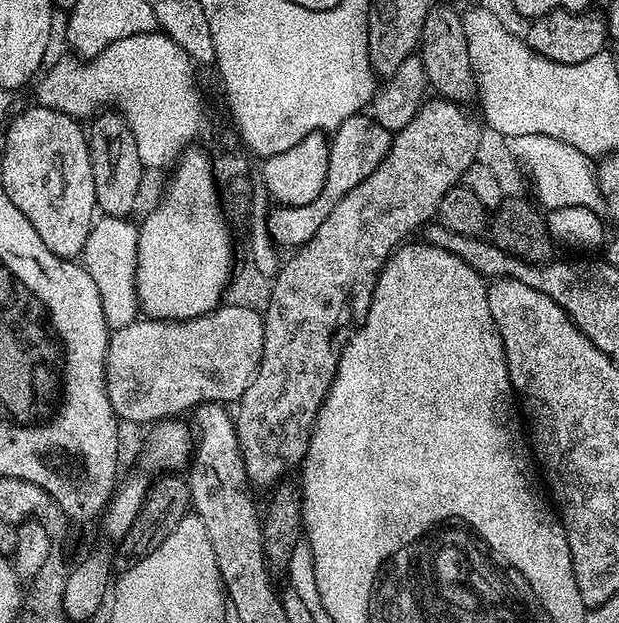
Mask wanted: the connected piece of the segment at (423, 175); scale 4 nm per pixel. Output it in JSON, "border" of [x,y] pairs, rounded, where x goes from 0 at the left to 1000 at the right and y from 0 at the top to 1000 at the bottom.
{"border":[[[725,161],[695,162],[683,162],[667,193],[635,217],[625,249],[606,274],[554,315],[523,360],[511,368],[511,376],[480,396],[470,406],[475,409],[457,424],[456,435],[441,441],[441,490],[436,491],[436,506],[423,514],[423,576],[394,636],[381,647],[384,665],[381,658],[376,666],[397,769],[405,782],[441,783],[451,778],[464,766],[462,753],[473,742],[475,746],[486,743],[494,734],[501,695],[514,673],[514,657],[533,628],[546,571],[569,535],[575,512],[601,482],[607,441],[624,425],[624,416],[661,384],[656,380],[674,363],[687,364],[706,345],[717,308],[742,297],[750,274],[774,252],[772,209],[746,178],[751,175]]]}

